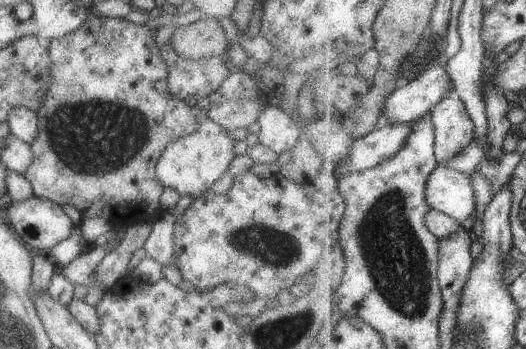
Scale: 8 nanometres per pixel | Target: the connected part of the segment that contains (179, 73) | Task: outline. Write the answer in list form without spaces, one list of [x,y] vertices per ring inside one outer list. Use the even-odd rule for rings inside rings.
[[[169,42],[158,52],[167,68],[167,89],[181,100],[185,97],[196,97],[198,100],[211,91],[218,91],[223,79],[229,75],[220,59],[185,59],[171,49]]]

